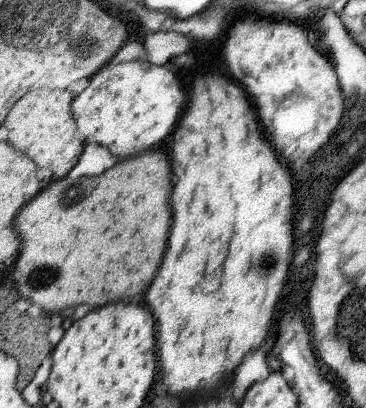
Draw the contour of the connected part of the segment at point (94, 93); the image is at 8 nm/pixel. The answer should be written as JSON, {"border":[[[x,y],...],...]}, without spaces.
{"border":[[[148,62],[107,63],[89,79],[88,87],[73,98],[73,117],[86,142],[106,146],[115,157],[133,158],[154,148],[172,134],[186,104],[176,76],[164,66]]]}

